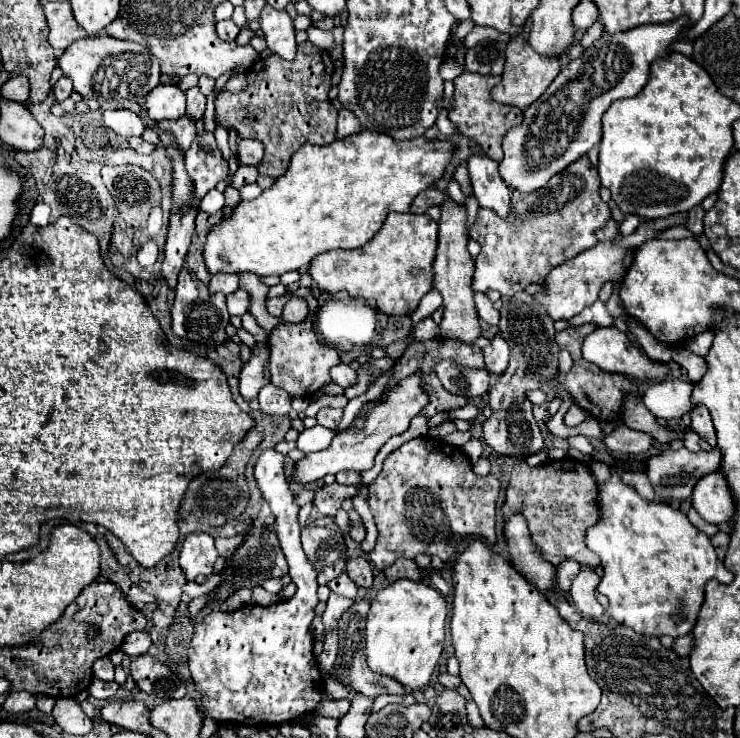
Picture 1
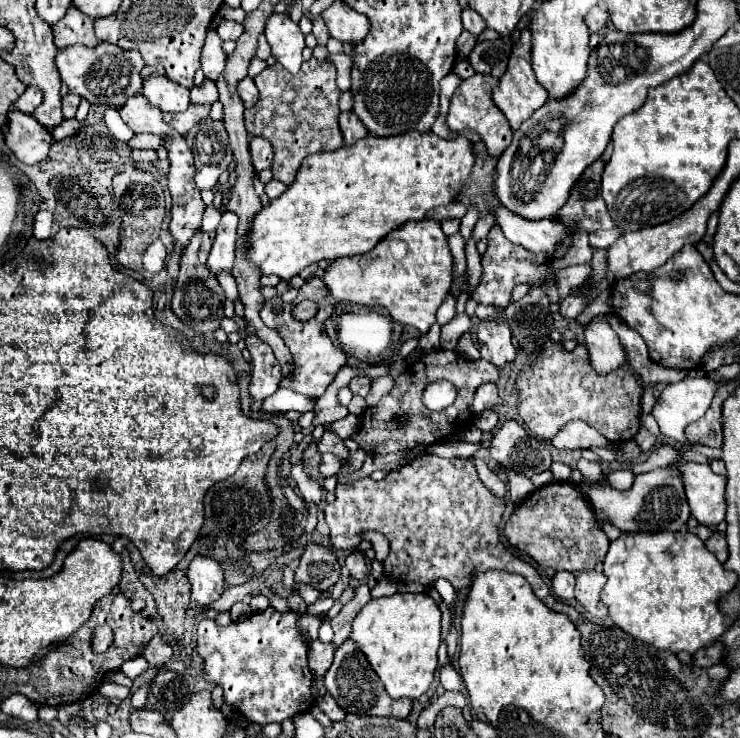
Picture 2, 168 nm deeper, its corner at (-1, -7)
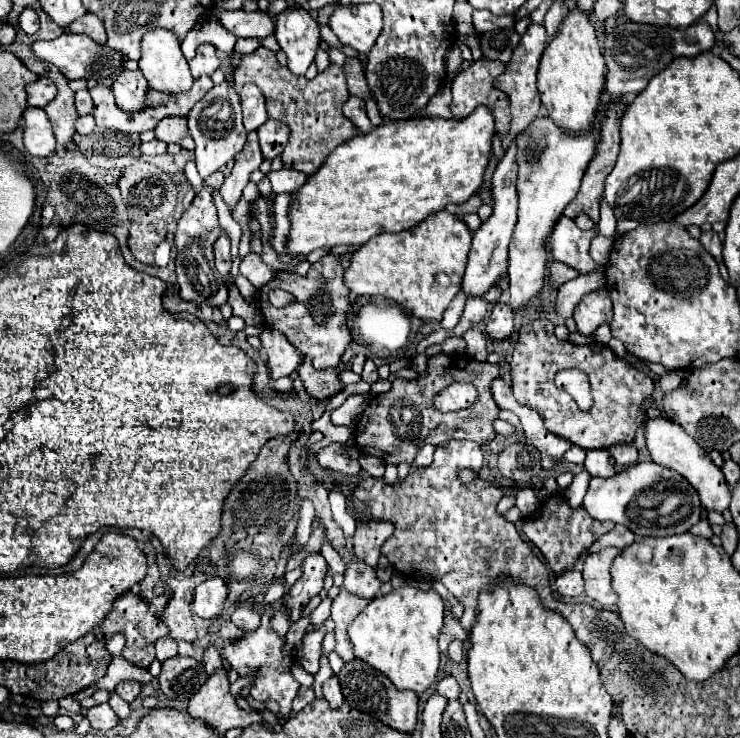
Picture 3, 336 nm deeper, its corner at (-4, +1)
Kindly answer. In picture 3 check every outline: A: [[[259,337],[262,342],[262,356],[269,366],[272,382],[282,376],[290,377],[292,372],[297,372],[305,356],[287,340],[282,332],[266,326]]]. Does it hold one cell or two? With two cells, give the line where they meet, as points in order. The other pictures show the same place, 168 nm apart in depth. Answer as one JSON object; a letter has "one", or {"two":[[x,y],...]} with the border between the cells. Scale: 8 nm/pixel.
{"A":"one"}

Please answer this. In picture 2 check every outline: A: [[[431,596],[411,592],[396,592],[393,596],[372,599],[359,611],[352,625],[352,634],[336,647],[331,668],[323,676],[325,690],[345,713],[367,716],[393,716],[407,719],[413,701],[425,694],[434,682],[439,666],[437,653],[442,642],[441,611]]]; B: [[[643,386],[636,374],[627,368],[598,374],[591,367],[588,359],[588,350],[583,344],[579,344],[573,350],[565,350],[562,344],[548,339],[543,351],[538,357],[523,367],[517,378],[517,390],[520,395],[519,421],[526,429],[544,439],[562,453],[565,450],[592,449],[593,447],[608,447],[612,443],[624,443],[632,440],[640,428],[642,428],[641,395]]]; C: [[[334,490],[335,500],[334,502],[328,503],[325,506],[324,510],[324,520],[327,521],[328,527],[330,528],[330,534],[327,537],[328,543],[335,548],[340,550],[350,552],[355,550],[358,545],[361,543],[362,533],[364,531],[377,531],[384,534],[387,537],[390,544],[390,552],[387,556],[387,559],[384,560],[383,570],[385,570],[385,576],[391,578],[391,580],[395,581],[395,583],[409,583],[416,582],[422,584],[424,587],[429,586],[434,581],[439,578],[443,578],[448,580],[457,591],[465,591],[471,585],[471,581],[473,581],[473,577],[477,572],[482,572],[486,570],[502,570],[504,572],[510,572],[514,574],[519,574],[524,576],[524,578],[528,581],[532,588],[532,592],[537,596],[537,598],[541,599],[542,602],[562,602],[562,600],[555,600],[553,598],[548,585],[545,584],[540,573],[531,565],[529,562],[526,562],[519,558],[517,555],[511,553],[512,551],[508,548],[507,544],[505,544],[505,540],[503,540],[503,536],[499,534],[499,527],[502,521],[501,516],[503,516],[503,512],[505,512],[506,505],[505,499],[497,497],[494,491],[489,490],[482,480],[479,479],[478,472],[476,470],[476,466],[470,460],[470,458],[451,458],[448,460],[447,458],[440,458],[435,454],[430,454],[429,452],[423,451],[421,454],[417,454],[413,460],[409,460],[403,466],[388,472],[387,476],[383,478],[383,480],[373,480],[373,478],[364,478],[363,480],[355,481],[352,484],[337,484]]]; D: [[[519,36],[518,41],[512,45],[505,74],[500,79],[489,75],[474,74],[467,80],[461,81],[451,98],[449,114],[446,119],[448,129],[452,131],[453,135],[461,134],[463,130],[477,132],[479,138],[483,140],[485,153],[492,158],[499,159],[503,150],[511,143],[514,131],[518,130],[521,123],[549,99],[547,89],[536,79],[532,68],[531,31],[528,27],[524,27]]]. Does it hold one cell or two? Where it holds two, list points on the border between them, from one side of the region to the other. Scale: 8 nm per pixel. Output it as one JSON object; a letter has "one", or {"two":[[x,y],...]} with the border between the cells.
{"A":{"two":[[349,638],[356,643],[386,692],[394,698],[407,698],[412,701]]},"B":{"two":[[551,439],[566,422],[572,419],[581,419],[592,425],[611,443]]},"C":"one","D":{"two":[[500,79],[492,90],[491,98],[514,130]]}}

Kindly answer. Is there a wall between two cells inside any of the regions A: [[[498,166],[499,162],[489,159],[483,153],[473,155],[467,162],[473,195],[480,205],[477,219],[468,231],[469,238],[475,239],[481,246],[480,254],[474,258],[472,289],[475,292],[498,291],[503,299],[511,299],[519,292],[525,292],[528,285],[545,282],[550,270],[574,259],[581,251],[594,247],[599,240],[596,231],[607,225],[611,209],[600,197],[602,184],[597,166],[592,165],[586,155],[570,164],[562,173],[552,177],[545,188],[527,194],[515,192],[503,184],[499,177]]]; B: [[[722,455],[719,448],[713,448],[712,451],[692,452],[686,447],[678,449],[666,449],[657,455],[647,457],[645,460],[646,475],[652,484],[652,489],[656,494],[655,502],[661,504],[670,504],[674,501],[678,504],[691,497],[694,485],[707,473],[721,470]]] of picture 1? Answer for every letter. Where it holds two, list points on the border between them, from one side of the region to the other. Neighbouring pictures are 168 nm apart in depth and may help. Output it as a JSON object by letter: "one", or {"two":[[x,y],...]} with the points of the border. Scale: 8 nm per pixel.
{"A":{"two":[[511,190],[511,208],[509,214],[504,219],[491,208],[480,208]]},"B":"one"}

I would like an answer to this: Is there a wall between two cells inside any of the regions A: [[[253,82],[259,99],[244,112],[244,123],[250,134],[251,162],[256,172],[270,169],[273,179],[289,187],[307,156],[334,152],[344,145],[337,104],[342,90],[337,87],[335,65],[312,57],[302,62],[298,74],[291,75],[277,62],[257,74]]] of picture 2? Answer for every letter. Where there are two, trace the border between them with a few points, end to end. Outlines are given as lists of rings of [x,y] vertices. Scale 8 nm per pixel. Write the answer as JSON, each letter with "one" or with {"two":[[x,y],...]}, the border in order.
{"A":{"two":[[250,137],[264,137],[270,142],[273,152],[270,168]]}}

